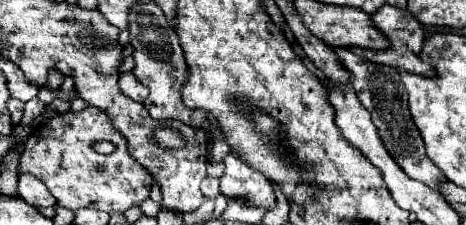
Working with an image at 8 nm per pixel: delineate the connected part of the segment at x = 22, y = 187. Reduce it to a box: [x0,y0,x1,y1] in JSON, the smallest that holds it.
[18,173,56,207]

